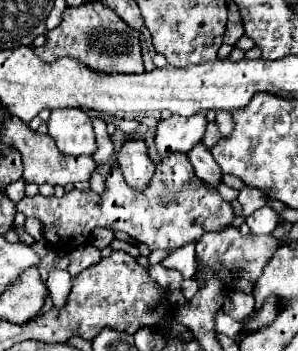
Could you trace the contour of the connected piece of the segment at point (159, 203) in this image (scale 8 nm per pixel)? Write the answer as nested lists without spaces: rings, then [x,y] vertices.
[[[171,153],[163,157],[163,161],[155,165],[155,177],[143,193],[127,187],[119,167],[111,167],[107,171],[105,191],[101,195],[73,189],[63,197],[23,197],[17,203],[17,211],[25,217],[39,219],[47,243],[65,253],[87,243],[95,227],[123,231],[151,249],[173,251],[185,243],[197,241],[205,231],[219,231],[233,221],[233,207],[219,195],[217,189],[203,185],[203,181],[195,177],[185,153]]]

